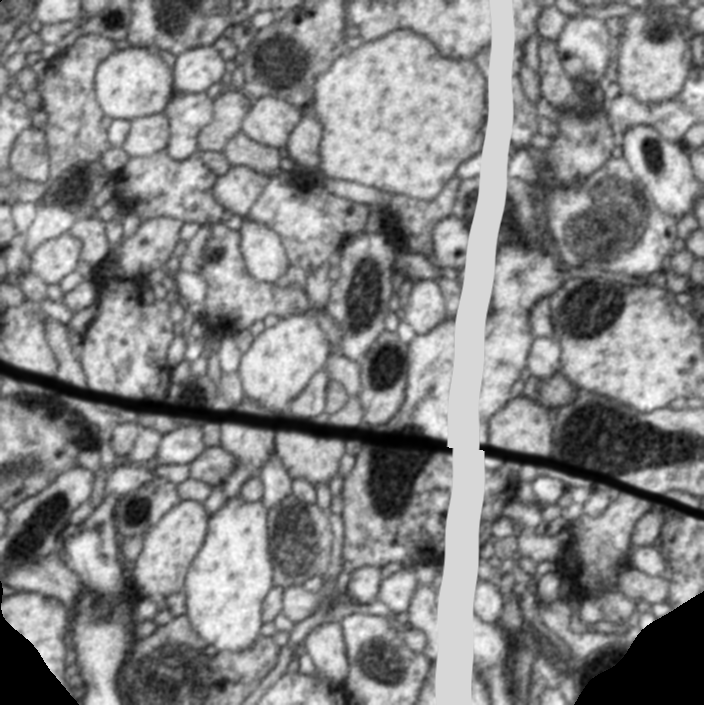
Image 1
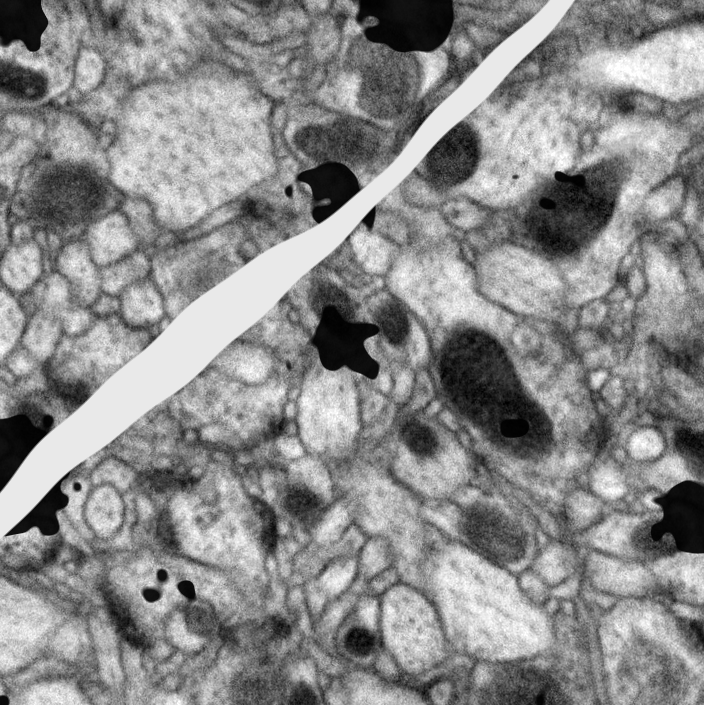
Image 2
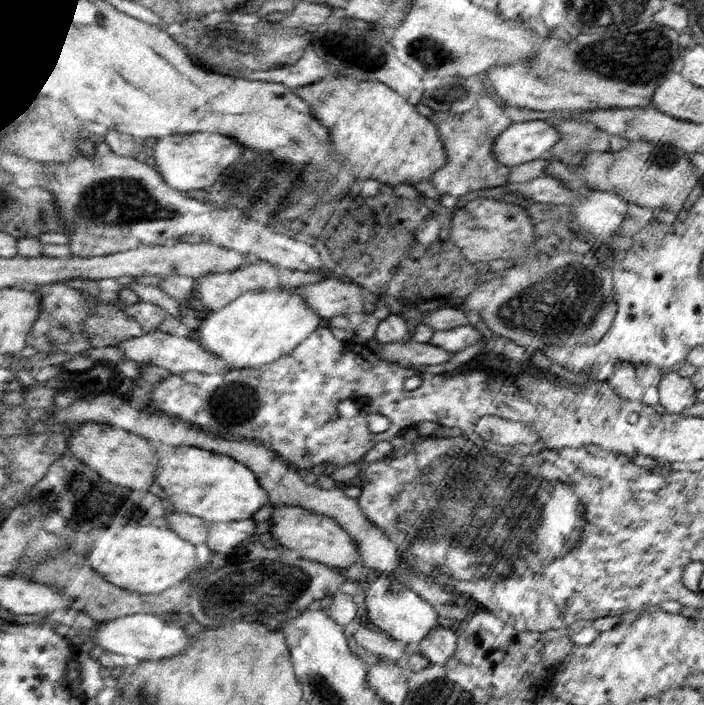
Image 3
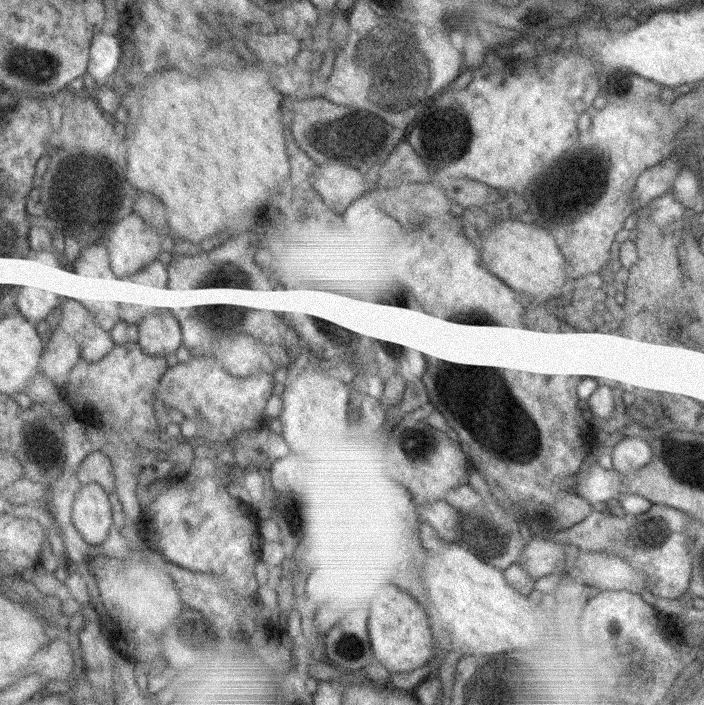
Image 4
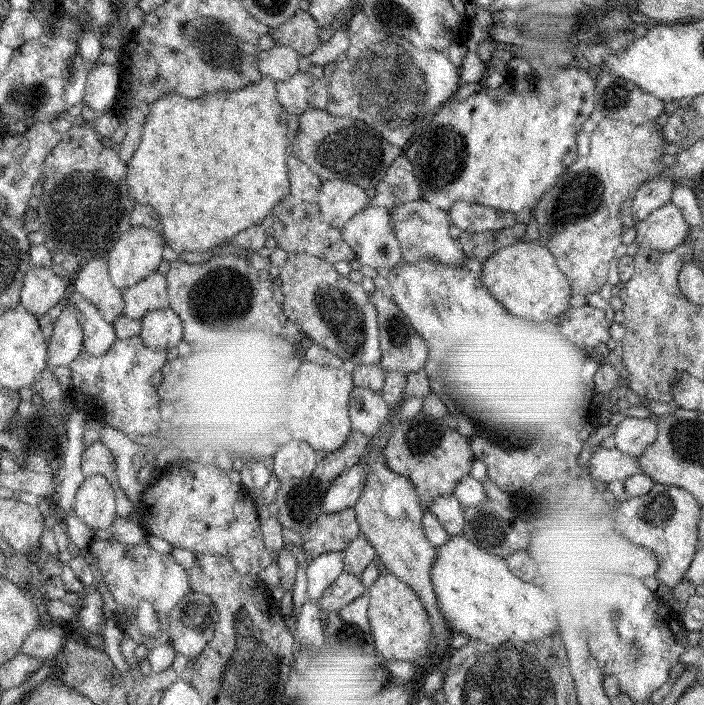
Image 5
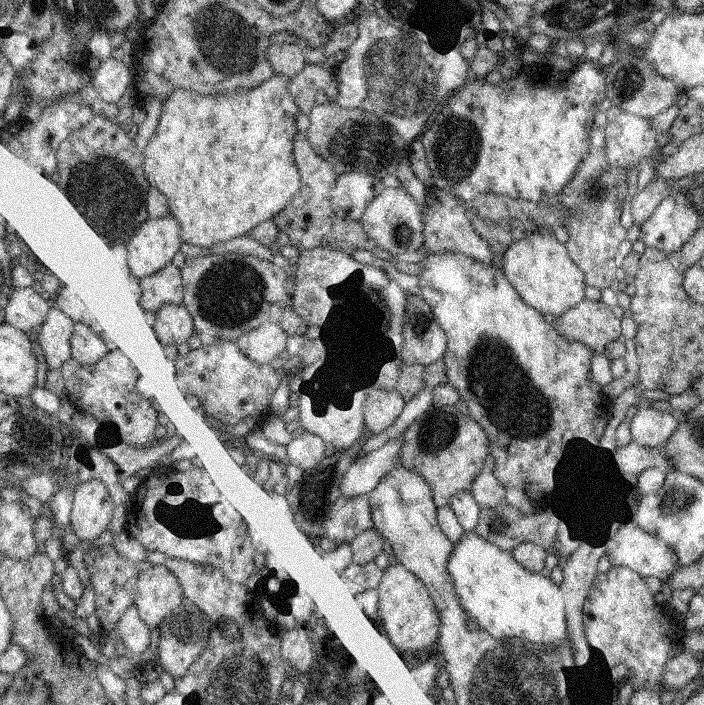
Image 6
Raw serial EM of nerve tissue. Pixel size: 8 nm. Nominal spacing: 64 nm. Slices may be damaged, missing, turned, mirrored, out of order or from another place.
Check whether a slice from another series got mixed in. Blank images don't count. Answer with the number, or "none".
3

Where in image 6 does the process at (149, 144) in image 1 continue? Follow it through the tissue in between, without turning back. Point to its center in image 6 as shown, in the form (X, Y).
(54, 339)

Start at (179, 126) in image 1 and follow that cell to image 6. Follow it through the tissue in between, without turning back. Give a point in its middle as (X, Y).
(87, 347)

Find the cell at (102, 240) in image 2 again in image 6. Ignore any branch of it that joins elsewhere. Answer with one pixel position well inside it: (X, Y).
(152, 246)

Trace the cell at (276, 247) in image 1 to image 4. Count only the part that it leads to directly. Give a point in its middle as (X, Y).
(240, 355)

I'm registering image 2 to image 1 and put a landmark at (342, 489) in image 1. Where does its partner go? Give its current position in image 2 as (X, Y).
(485, 462)

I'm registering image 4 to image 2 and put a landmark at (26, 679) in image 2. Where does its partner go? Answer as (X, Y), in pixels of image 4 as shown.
(18, 697)

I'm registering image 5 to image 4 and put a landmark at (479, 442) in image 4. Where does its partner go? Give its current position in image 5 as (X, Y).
(480, 430)

